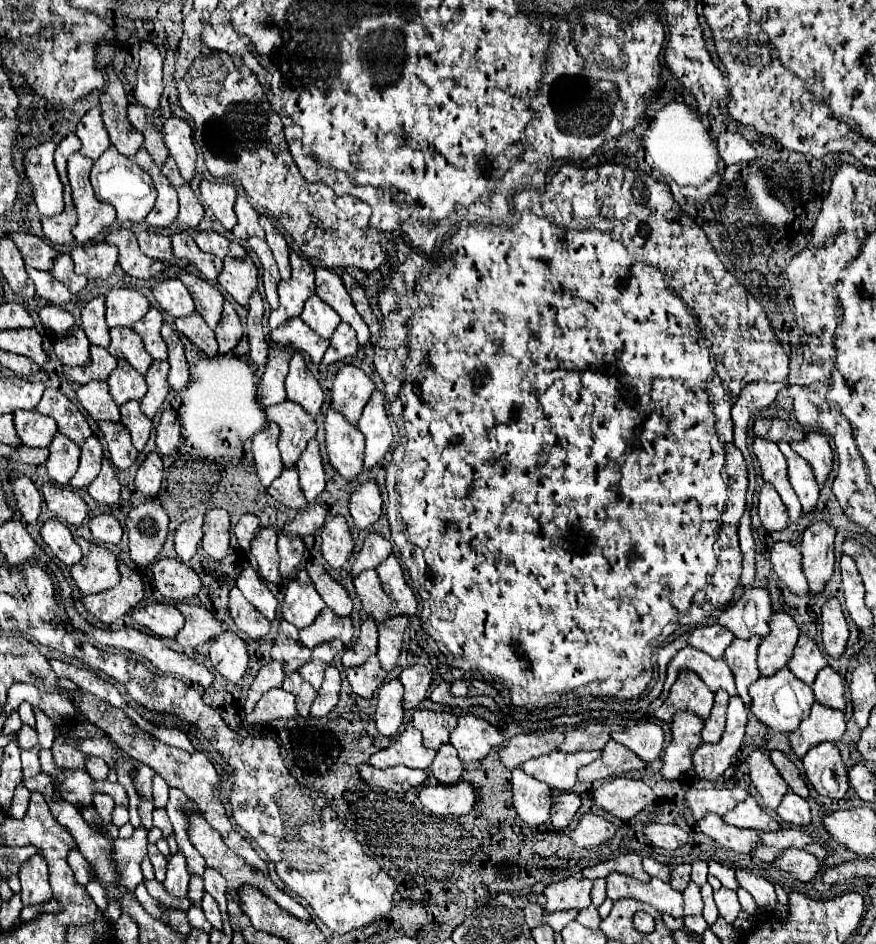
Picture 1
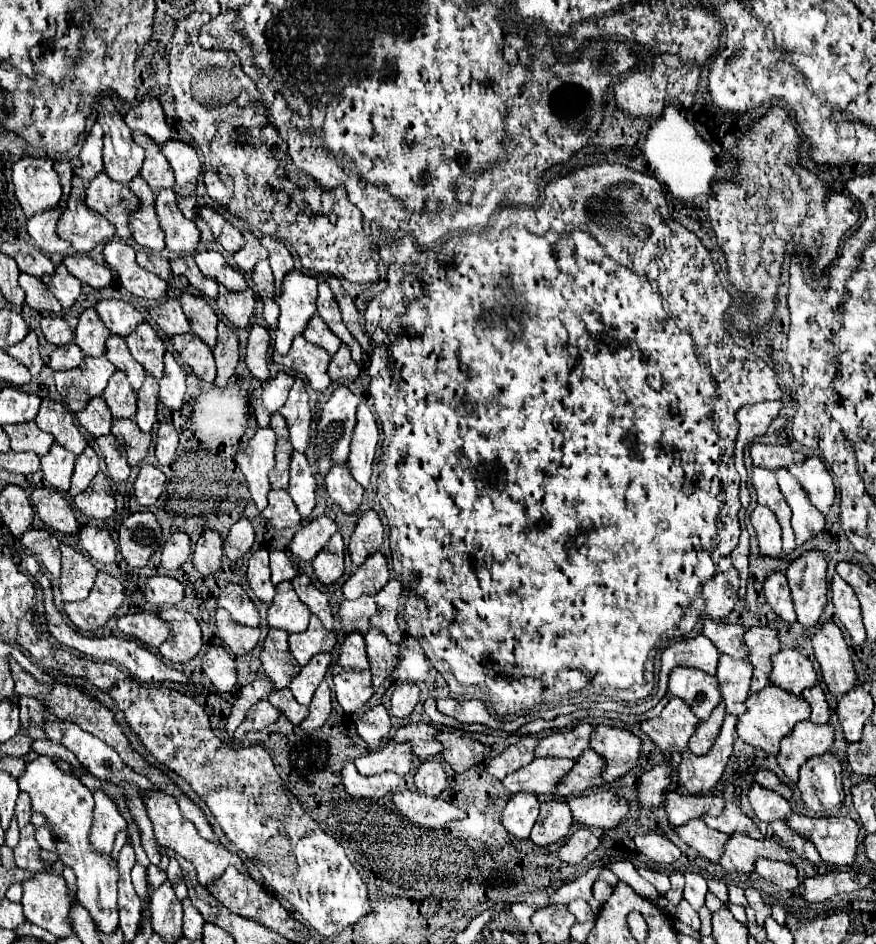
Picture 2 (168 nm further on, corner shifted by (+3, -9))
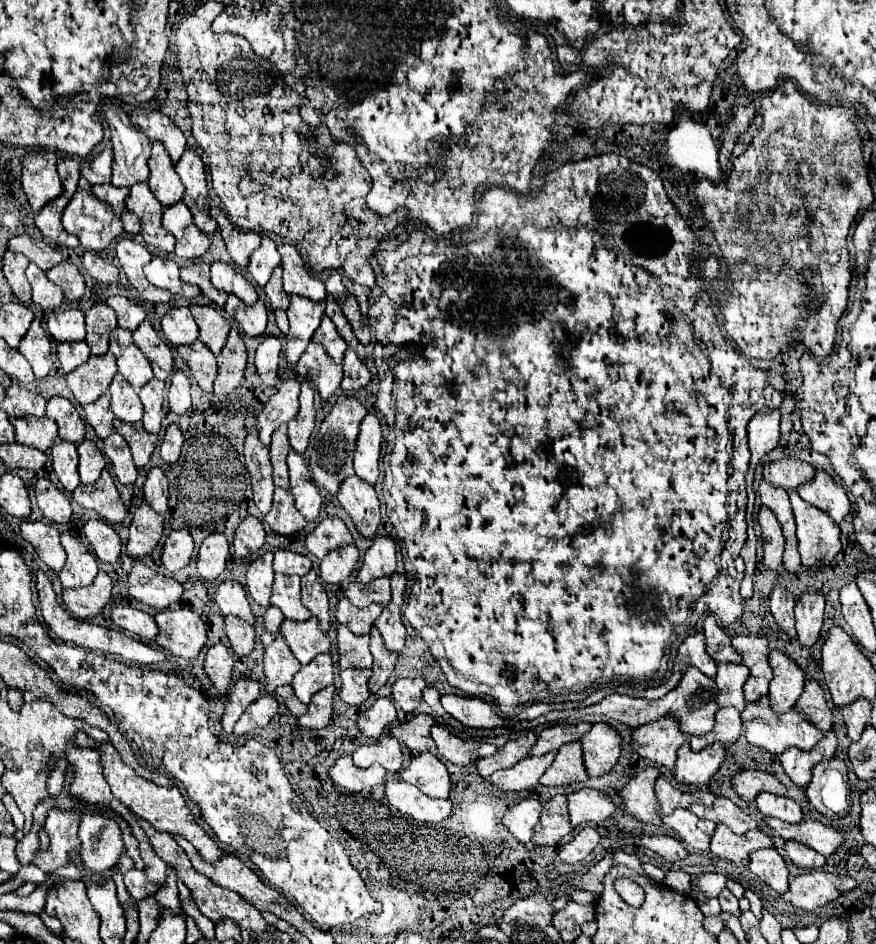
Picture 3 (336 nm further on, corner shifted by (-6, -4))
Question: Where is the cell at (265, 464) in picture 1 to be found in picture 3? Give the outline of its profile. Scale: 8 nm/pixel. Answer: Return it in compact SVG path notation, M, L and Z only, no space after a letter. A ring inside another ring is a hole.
M251 428L245 436L245 466L251 478L253 488L253 502L259 508L261 514L267 514L271 510L273 500L273 480L271 480L271 460L269 460L269 448L259 442L257 428Z

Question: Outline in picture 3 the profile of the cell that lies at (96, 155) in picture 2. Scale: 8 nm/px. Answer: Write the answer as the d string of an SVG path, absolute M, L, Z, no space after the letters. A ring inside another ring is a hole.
M103 150L101 154L97 154L93 160L91 160L91 166L89 170L85 170L85 178L93 184L105 184L105 182L111 182L111 162L113 162L113 154L111 150Z

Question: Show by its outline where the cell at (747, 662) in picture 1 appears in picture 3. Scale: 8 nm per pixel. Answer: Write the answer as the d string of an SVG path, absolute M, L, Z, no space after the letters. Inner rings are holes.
M719 664L715 674L715 684L719 688L717 692L717 708L735 706L737 710L745 708L743 698L743 682L747 680L747 666L741 664Z

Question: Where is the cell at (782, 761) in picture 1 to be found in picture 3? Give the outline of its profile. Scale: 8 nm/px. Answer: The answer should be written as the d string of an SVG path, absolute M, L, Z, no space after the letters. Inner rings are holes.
M743 770L739 774L733 774L731 782L733 782L733 790L745 802L753 802L761 792L771 792L779 796L787 792L787 788L773 774L761 770Z

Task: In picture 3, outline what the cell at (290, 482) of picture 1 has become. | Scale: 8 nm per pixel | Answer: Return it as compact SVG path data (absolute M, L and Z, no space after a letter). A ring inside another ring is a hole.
M275 488L273 508L265 516L265 522L273 532L285 534L285 536L297 534L307 526L305 518L299 514L299 510L295 510L295 504L291 502L291 492L283 488Z

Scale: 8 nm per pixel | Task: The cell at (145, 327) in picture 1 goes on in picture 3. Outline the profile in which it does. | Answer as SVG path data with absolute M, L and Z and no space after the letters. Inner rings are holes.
M149 320L141 322L141 326L133 332L133 340L151 362L155 378L167 380L173 372L173 354L171 354L171 348L163 342L163 338L155 332Z

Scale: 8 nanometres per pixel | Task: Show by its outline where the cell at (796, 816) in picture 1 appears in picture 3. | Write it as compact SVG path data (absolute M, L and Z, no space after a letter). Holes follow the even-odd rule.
M787 842L785 844L787 856L795 866L807 868L807 870L815 870L821 868L825 864L825 856L821 856L815 850L807 850L807 846L799 846L799 842Z

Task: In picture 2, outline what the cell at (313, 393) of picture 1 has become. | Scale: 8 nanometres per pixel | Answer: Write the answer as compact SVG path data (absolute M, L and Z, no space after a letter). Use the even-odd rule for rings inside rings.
M296 377L288 401L280 409L284 415L288 429L290 429L290 443L296 451L306 451L308 449L308 439L310 439L310 423L312 423L312 411L308 405L308 393L304 387L304 381Z

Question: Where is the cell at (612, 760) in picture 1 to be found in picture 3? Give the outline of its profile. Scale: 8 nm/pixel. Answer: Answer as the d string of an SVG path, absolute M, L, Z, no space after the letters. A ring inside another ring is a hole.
M569 742L557 750L553 764L539 778L543 786L569 786L587 780L583 766L583 748L579 742Z

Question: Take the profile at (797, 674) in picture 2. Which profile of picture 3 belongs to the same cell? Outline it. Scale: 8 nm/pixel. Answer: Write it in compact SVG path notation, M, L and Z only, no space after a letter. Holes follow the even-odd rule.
M771 650L769 652L769 666L773 670L773 680L769 682L769 704L775 710L775 714L789 712L805 682L805 672L783 652Z

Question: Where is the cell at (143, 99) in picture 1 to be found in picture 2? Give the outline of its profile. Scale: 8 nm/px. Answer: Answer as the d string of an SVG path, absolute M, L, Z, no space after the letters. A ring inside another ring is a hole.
M146 93L142 101L124 115L124 121L132 131L142 131L150 135L158 145L170 139L170 127L166 123L162 105L150 93Z

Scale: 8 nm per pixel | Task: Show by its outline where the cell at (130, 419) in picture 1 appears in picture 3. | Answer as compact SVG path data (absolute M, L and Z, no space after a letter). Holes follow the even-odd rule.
M113 420L113 426L115 426L115 430L127 440L137 470L145 468L145 466L149 464L151 452L153 452L153 448L155 448L157 436L155 436L155 434L149 434L147 430L143 430L141 422L129 424L129 422L121 422L121 420Z

